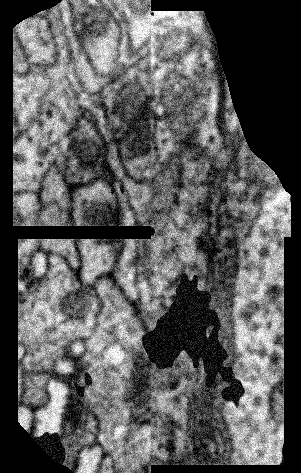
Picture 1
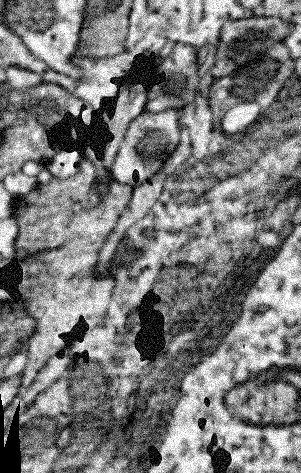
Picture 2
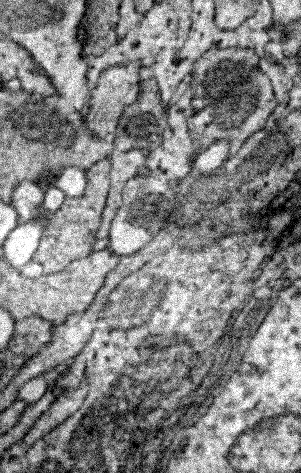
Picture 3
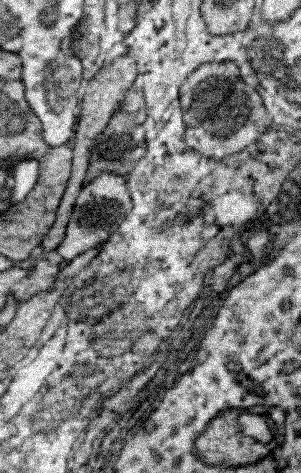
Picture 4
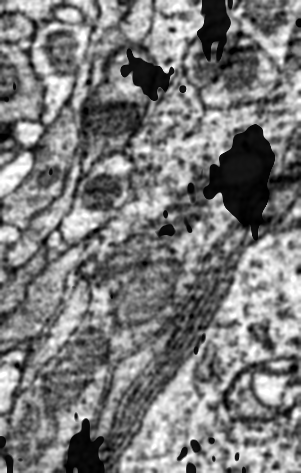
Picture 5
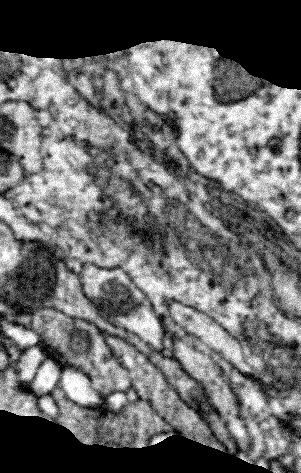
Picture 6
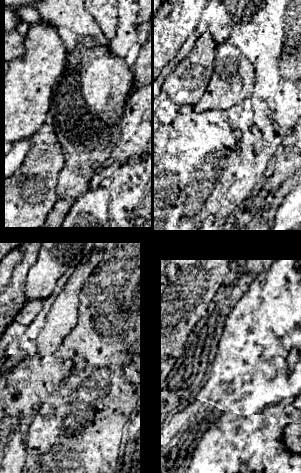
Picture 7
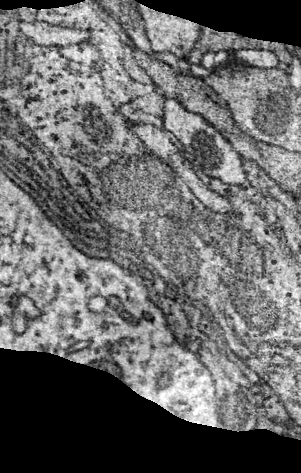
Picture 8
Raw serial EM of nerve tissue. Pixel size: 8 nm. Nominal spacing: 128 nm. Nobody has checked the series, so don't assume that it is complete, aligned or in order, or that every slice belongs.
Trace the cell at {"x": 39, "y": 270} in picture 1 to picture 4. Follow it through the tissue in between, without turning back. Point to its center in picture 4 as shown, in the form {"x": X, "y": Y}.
{"x": 25, "y": 173}

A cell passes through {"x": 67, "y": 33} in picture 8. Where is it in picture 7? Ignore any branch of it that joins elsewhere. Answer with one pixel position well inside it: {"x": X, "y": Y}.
{"x": 9, "y": 472}

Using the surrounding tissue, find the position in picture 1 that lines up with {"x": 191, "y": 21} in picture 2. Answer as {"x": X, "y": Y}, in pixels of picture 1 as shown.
{"x": 70, "y": 101}

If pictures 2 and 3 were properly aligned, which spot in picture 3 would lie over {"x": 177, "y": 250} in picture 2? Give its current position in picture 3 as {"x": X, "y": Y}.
{"x": 176, "y": 307}

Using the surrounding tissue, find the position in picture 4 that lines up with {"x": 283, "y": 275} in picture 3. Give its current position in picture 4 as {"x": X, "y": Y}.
{"x": 239, "y": 272}

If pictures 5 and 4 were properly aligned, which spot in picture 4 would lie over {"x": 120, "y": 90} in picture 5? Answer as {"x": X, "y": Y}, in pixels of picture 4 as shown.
{"x": 116, "y": 121}

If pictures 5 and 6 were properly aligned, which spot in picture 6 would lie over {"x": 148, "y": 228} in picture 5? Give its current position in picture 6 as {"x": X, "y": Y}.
{"x": 154, "y": 254}

